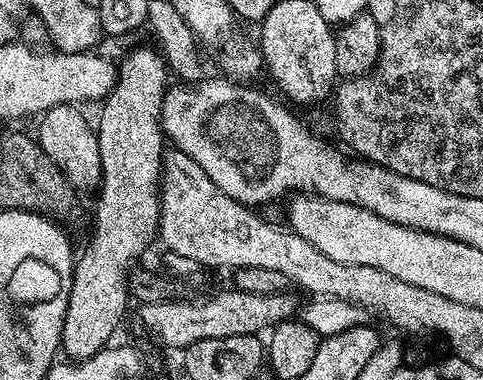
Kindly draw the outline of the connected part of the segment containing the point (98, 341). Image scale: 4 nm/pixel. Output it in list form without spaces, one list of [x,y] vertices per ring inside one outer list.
[[[156,48],[133,49],[119,61],[117,81],[104,101],[100,102],[101,118],[95,121],[99,158],[102,159],[102,175],[97,197],[97,210],[93,213],[93,238],[83,257],[76,258],[73,267],[71,295],[67,303],[67,315],[63,319],[63,335],[60,352],[65,353],[70,362],[78,363],[91,359],[100,349],[106,348],[113,332],[125,317],[125,304],[131,301],[128,289],[128,270],[142,259],[141,252],[149,245],[149,240],[159,233],[161,203],[159,182],[161,180],[161,158],[163,134],[161,131],[161,104],[167,92],[167,66],[164,57]]]

